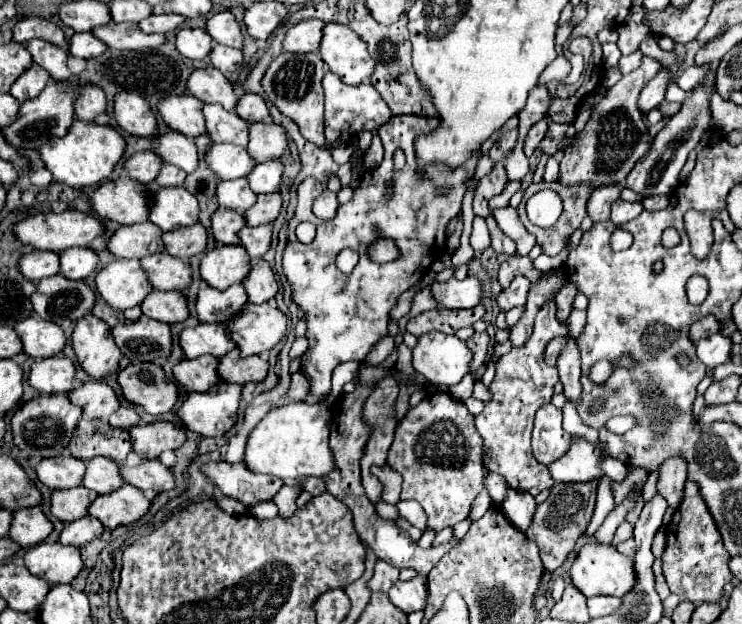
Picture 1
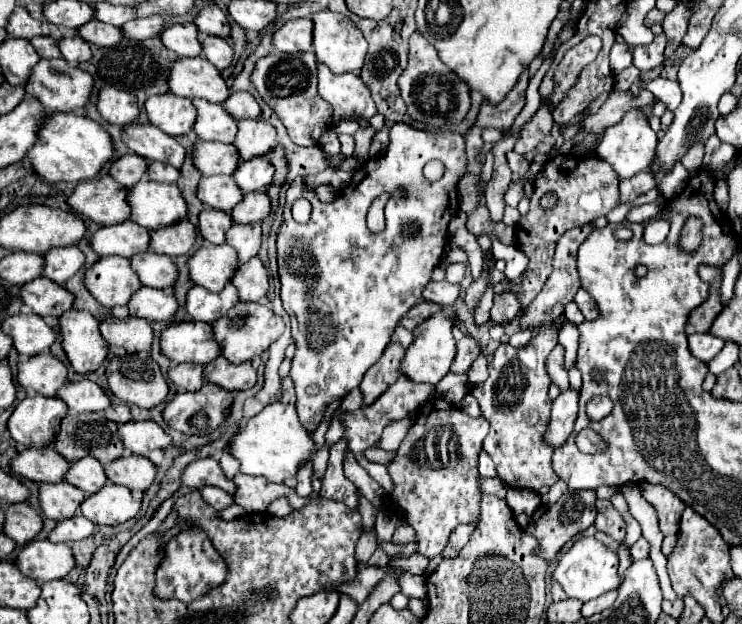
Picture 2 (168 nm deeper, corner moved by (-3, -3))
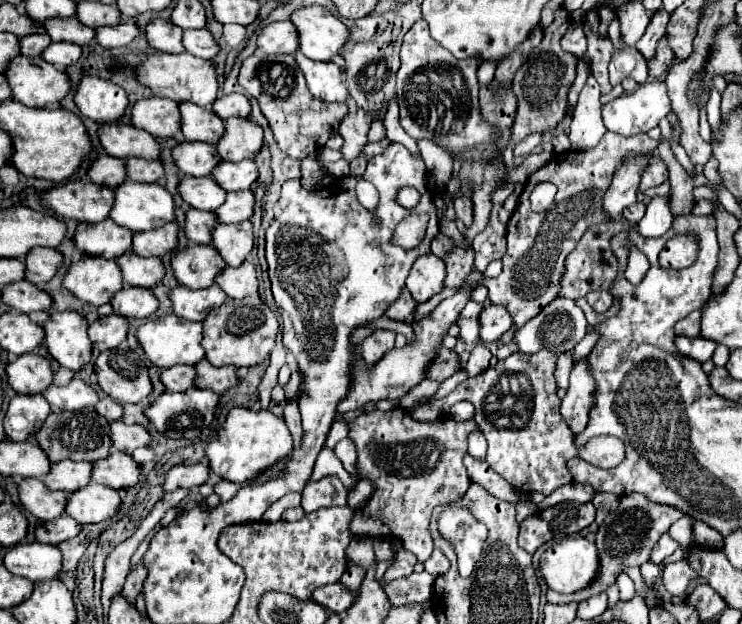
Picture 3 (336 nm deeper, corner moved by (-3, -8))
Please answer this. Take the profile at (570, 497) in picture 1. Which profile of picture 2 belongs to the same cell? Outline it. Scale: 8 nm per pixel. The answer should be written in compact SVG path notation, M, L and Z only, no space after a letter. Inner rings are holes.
M570 491L570 493L564 493L556 503L542 505L538 511L534 511L534 515L530 517L530 523L524 531L538 539L538 551L536 551L538 557L542 557L546 561L554 559L566 541L570 541L574 535L588 529L596 519L594 501L596 501L594 491Z

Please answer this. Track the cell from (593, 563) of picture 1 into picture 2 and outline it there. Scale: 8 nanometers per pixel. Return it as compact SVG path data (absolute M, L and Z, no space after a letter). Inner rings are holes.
M580 537L560 559L556 569L552 571L552 579L562 585L568 597L590 601L594 597L600 597L602 593L616 589L620 585L618 577L618 557L598 539L594 537Z

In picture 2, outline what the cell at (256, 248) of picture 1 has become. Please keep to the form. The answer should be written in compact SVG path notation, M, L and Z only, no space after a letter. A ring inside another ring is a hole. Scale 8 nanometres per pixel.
M232 223L230 231L226 231L226 243L236 249L238 263L246 263L248 259L252 259L260 249L260 241L262 241L260 223L248 225Z

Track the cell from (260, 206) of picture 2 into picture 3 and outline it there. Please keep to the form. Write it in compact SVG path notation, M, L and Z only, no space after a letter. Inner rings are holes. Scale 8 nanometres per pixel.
M250 190L246 192L230 192L226 196L226 202L222 204L222 208L218 208L216 216L218 222L224 224L238 224L244 220L250 220L254 214L254 194Z

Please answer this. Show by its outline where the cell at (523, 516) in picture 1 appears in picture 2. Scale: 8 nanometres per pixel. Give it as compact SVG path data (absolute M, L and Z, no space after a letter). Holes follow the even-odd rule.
M508 489L506 501L510 503L510 509L518 515L522 511L528 511L528 515L532 515L536 511L536 507L540 505L540 495L536 491L530 489Z

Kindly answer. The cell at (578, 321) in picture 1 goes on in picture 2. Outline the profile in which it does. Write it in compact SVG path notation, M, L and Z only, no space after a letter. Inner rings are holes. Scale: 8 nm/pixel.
M571 301L570 303L566 305L564 309L564 315L569 321L574 323L575 325L579 325L585 320L584 315L578 308L575 301Z

